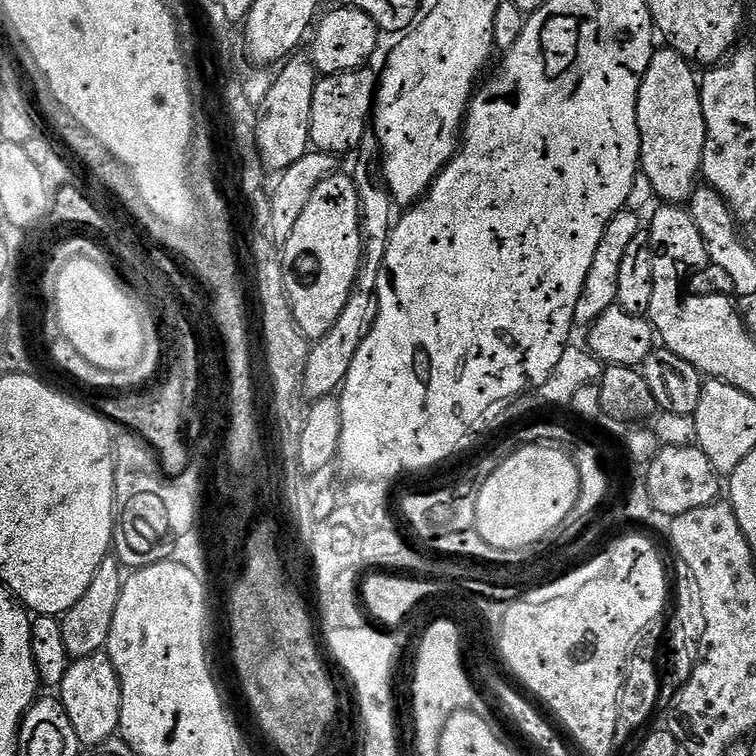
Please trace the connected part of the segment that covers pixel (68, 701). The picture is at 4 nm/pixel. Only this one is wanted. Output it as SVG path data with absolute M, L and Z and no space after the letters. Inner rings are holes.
M99 654L81 659L73 659L66 670L66 678L62 678L58 689L60 704L70 714L70 722L74 726L74 734L78 734L81 745L91 750L100 747L113 739L120 730L120 715L122 714L122 690L120 679L106 654Z

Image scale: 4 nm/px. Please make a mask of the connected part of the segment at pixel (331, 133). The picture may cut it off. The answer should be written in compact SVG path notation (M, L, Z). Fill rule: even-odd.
M365 66L362 68L355 68L349 72L339 72L338 74L330 74L329 76L321 75L316 82L316 89L314 90L314 106L310 106L310 138L312 139L311 147L318 152L327 152L329 156L337 158L343 158L347 152L355 153L359 149L360 145L365 143L366 136L364 131L367 133L370 128L370 121L372 118L372 110L376 103L376 86L378 83L377 73L371 72L371 67Z

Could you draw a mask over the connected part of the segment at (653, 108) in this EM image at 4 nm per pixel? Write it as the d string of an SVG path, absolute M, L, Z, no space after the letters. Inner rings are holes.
M667 46L657 47L642 78L636 107L640 131L639 171L650 178L655 195L661 201L677 206L691 198L696 189L706 142L700 85L692 71L693 65L682 54Z

